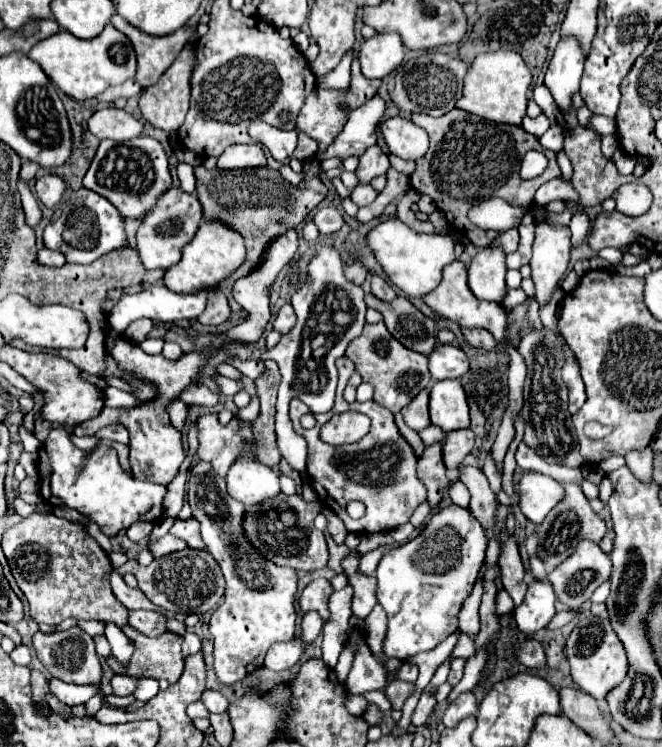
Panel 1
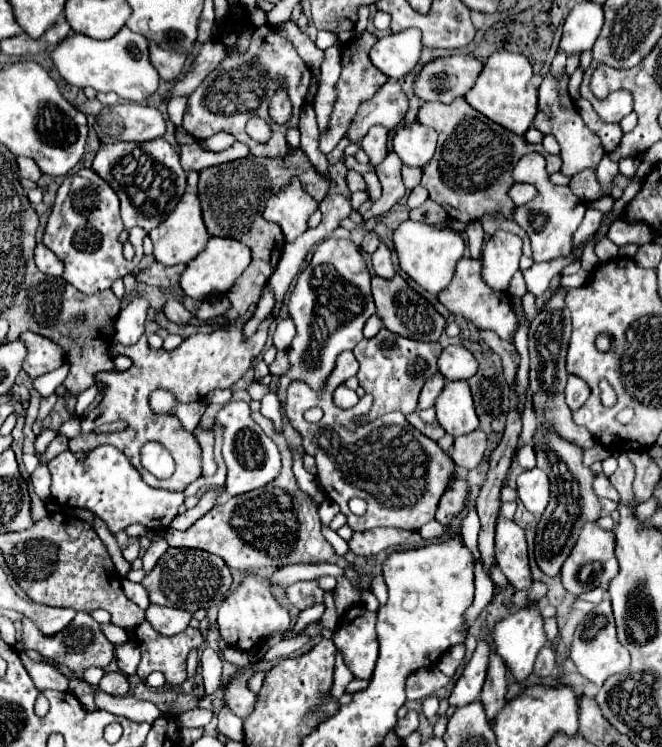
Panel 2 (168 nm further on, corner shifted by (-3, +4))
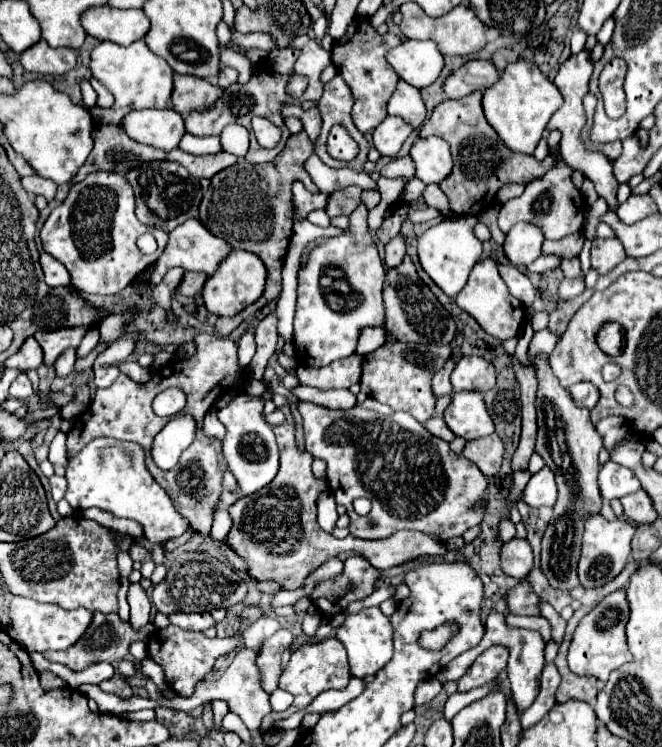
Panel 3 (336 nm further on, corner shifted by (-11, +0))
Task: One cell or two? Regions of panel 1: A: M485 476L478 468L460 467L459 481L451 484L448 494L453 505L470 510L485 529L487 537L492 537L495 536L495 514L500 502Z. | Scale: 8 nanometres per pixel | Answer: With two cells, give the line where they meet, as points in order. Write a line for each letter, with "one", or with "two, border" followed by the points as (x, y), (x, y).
A: two, border (459, 481), (464, 484), (469, 492), (468, 508)

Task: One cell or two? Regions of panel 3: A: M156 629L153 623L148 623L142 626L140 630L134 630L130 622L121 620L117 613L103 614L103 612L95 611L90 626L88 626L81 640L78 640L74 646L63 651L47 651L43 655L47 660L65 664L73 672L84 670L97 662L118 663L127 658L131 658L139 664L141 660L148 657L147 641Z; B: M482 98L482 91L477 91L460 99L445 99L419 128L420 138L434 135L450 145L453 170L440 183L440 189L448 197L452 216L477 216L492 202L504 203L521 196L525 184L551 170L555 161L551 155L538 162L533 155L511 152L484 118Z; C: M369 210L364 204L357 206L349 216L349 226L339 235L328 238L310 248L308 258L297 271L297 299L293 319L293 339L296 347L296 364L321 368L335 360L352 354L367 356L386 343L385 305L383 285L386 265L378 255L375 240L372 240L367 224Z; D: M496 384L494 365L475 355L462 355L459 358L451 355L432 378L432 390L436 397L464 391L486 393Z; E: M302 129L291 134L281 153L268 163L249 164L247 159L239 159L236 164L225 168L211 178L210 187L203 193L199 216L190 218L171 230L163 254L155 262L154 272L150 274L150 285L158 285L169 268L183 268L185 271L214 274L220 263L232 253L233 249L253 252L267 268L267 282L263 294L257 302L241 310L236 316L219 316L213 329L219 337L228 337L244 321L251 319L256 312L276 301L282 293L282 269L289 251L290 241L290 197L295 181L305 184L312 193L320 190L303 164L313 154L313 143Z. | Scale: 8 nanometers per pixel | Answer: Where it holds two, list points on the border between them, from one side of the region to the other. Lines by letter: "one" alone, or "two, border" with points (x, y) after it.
A: two, border (146, 641), (134, 641), (128, 648), (129, 657)
B: two, border (524, 185), (516, 182), (504, 183), (495, 192), (495, 200)
C: two, border (383, 327), (364, 327), (357, 339), (355, 352)
D: two, border (458, 358), (450, 375), (453, 392)
E: two, border (197, 218), (210, 232), (217, 237), (221, 237), (232, 249)

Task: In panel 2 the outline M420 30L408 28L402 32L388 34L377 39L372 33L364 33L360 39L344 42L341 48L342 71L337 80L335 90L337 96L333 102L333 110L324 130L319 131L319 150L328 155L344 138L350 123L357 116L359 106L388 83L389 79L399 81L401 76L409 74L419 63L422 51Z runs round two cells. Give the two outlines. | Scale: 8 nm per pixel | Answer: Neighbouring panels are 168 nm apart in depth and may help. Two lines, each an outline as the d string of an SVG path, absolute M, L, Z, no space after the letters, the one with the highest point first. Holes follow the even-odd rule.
M408 28L377 39L369 57L372 65L388 79L399 81L417 66L422 48L420 30Z
M367 31L364 35L361 35L360 39L342 44L342 71L340 73L340 79L337 80L335 85L337 96L335 102L333 102L333 110L327 126L324 130L319 131L319 150L325 155L332 152L336 148L336 145L344 138L350 123L357 116L359 106L365 100L374 97L374 94L376 94L380 87L388 83L389 79L386 75L380 72L378 68L375 68L370 61L369 53L375 42L377 42L377 38Z

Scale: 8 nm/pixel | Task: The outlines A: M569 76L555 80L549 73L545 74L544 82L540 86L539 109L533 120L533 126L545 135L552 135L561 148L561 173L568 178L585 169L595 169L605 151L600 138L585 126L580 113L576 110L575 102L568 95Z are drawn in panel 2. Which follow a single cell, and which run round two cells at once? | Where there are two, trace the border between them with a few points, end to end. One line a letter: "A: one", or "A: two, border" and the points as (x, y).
A: one

